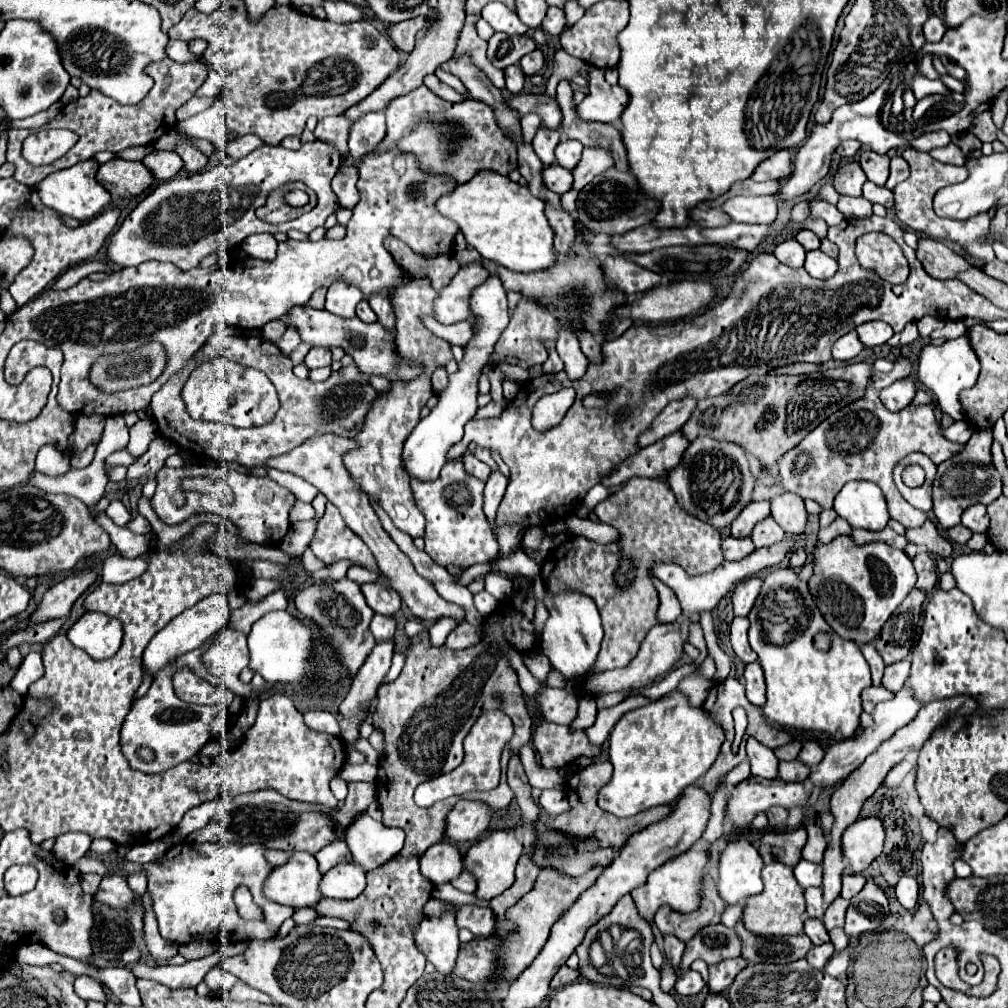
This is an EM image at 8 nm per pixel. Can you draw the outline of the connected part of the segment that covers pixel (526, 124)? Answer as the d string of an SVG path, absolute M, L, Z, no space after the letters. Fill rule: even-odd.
M526 114L520 120L520 126L522 126L522 142L524 144L530 144L530 140L536 134L536 130L540 128L540 118L536 118L536 114Z

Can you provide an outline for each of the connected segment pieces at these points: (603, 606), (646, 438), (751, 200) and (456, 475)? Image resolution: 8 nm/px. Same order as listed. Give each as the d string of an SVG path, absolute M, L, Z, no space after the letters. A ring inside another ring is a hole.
M632 478L624 484L622 490L614 492L608 500L600 502L594 512L598 514L598 519L602 523L610 524L619 529L620 542L616 544L596 544L584 536L572 536L568 538L562 546L550 550L546 556L540 576L544 578L546 586L572 586L574 590L590 596L598 612L602 616L602 626L604 626L604 640L600 654L596 658L596 668L592 672L604 672L604 670L614 670L614 668L624 668L628 662L636 656L644 636L650 632L652 626L658 624L656 620L656 610L658 610L658 592L650 580L652 572L652 562L674 562L680 568L684 568L688 574L704 574L712 572L722 558L720 550L720 532L706 522L694 518L692 514L684 512L680 504L674 498L674 492L660 480L650 480L650 478Z
M686 396L682 400L676 400L676 402L670 402L658 416L656 420L650 424L648 430L644 430L638 438L638 448L646 448L658 440L662 440L664 436L680 430L686 420L690 418L694 406L696 406L696 398L692 396Z
M776 194L770 196L734 196L722 204L732 222L740 224L772 224L778 216Z
M450 460L444 464L440 476L428 484L420 482L420 480L412 480L410 482L412 486L412 494L414 494L414 500L416 500L416 506L418 510L424 514L426 518L426 554L440 566L448 566L448 564L454 564L454 566L460 566L460 568L468 568L472 564L482 564L482 562L492 562L496 552L498 552L498 542L486 522L486 516L482 512L482 492L484 492L484 484L480 480L476 480L474 476L468 476L468 472L464 470L464 464L462 460Z

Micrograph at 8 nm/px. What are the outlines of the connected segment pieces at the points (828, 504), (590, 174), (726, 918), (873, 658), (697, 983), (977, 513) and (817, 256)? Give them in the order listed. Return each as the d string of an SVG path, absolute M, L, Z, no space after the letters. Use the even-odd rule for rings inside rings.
M868 388L866 396L846 408L834 412L826 418L818 428L814 428L796 448L788 450L780 460L780 476L782 486L788 492L810 498L818 502L822 508L832 508L832 502L840 488L850 480L868 480L874 482L886 498L890 518L898 520L904 528L918 528L926 522L926 514L910 506L898 492L892 470L898 460L908 456L910 452L926 454L934 464L942 464L944 460L958 454L964 446L948 442L940 434L940 426L934 418L934 408L930 404L908 406L902 412L890 412L882 406L876 388Z
M600 146L584 148L580 164L572 170L574 190L582 190L594 176L598 176L600 172L606 172L612 166L614 166L614 158L608 148L600 148Z
M732 904L732 906L726 906L722 916L720 916L720 922L724 922L728 928L734 928L736 926L736 920L742 918L742 904Z
M864 644L864 646L862 646L862 654L864 654L866 662L870 664L870 670L872 670L872 684L874 684L874 686L880 686L880 680L882 680L882 674L884 674L882 656L880 656L878 650L874 648L874 644Z
M686 970L686 972L680 974L678 982L674 984L674 990L676 990L678 994L682 994L682 996L692 996L692 994L698 994L704 986L706 986L706 984L704 984L704 980L702 980L702 976L700 976L698 972Z
M974 504L970 506L964 514L962 514L962 524L966 528L970 528L972 532L980 532L980 534L986 534L988 532L988 514L986 514L986 506L982 504Z
M812 250L806 254L806 264L804 264L806 272L812 276L812 278L818 278L818 280L828 280L836 274L838 270L838 262L834 258L830 258L828 254L824 254L822 250Z

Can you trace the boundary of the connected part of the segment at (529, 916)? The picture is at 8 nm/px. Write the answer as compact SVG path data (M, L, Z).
M554 868L540 870L534 888L516 906L512 906L506 912L506 916L518 926L518 932L508 936L500 946L500 962L502 962L500 982L516 980L532 964L534 956L540 952L540 948L544 948L554 922L564 914L564 910L568 910L572 906L572 902L584 890L588 890L596 882L596 878L600 876L602 870L604 868L592 868L592 872L586 872L584 876L564 876L562 872L556 872Z

